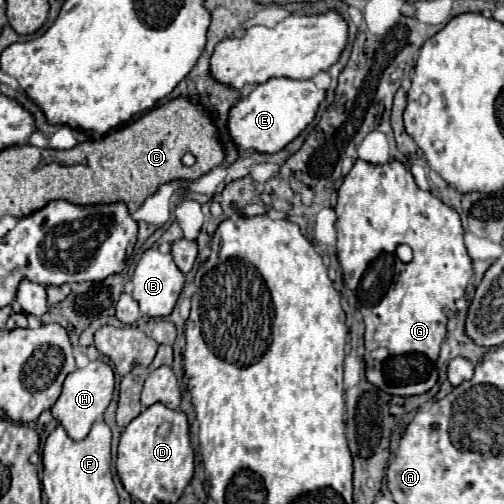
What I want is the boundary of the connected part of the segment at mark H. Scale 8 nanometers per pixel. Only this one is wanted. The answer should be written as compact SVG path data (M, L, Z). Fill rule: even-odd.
M95 360L89 362L85 368L77 368L75 372L71 372L65 382L63 382L63 390L59 400L53 404L51 412L53 418L65 428L65 432L73 438L73 440L83 440L89 434L91 424L105 412L105 408L109 406L111 398L113 398L113 388L115 388L115 376L109 364Z

